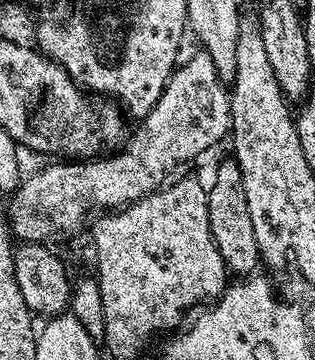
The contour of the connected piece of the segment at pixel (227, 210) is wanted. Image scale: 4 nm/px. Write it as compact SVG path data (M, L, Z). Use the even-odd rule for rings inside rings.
M225 158L217 169L213 186L207 189L209 206L209 230L213 230L213 242L221 250L228 273L251 274L260 267L257 238L253 234L253 222L249 218L249 202L245 202L245 182L241 182L241 170L234 158Z

